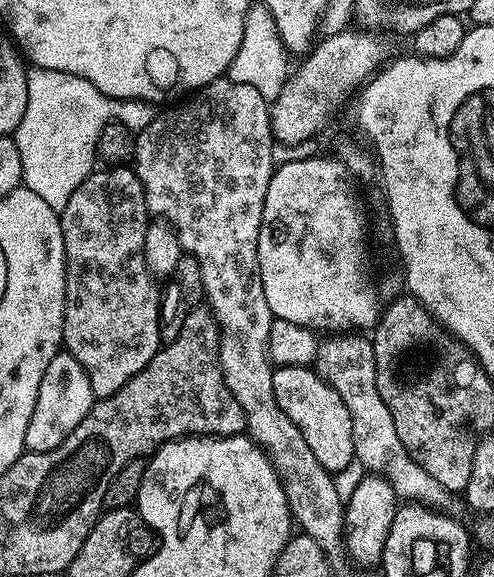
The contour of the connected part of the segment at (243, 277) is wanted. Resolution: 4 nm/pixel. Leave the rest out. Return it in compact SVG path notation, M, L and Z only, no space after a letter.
M228 78L211 82L188 98L166 107L169 108L166 112L158 111L151 126L136 133L131 164L145 191L146 208L176 232L182 253L193 256L199 264L205 287L204 303L213 313L221 332L219 362L227 390L231 390L235 402L239 402L243 410L248 435L273 464L289 503L289 515L304 535L329 545L342 539L345 506L335 490L334 473L319 466L319 458L315 458L311 446L307 446L307 438L303 438L299 426L295 426L295 422L291 422L275 402L274 365L269 358L269 335L275 317L263 294L257 239L267 186L275 167L275 141L269 126L270 107L270 101L265 100L259 90L243 86L243 82L231 82Z

